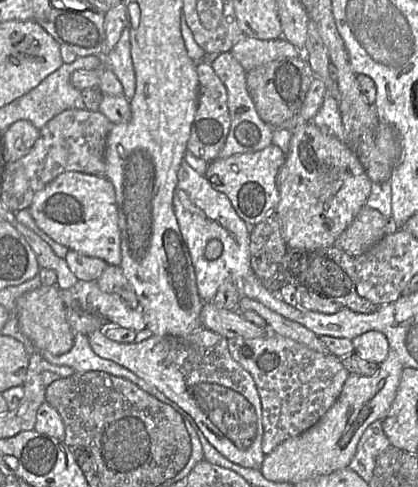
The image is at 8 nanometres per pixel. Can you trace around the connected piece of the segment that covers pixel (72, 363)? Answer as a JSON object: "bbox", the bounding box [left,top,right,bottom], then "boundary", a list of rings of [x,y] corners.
{"bbox":[41,333,172,406],"boundary":[[[75,333],[74,344],[65,354],[41,354],[42,358],[51,364],[57,366],[68,366],[75,372],[102,371],[110,375],[126,379],[162,403],[166,404],[166,402],[168,402],[172,406],[172,401],[154,386],[148,384],[117,363],[97,356],[90,347],[88,335]]]}

